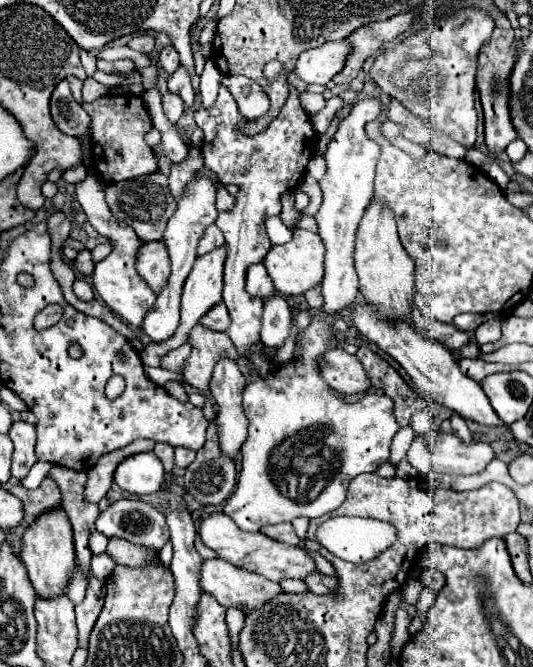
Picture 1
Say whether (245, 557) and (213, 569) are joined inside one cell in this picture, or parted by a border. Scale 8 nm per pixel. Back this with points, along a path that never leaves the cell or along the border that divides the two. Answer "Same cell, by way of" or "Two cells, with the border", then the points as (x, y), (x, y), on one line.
Two cells, with the border (216, 557), (222, 558), (239, 568), (243, 568), (243, 570), (256, 572), (271, 582), (280, 583)

